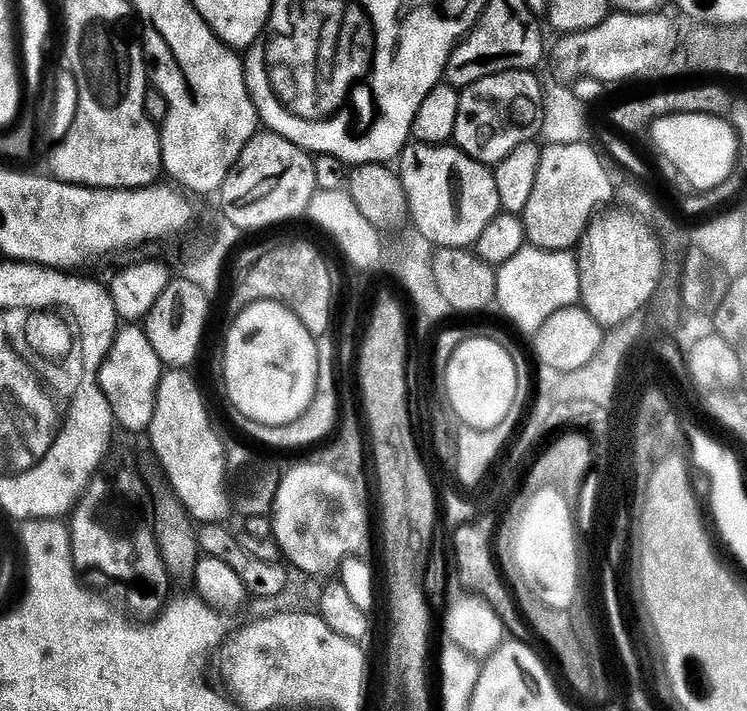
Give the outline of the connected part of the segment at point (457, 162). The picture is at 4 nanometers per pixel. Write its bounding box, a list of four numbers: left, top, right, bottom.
[398,143,501,249]

